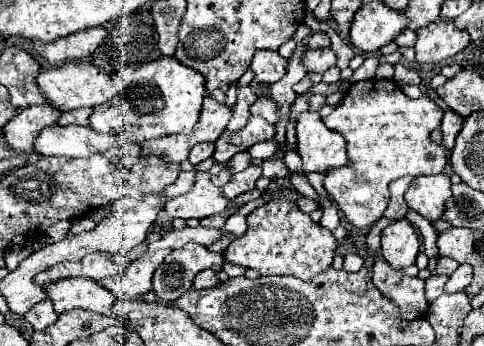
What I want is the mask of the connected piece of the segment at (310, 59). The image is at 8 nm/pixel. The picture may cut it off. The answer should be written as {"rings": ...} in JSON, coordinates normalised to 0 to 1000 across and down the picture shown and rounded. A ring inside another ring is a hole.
{"rings":[[[671,139],[671,145],[634,145],[630,150],[630,197],[634,208],[659,208],[667,214],[676,197],[692,191],[692,150],[684,139]]]}

